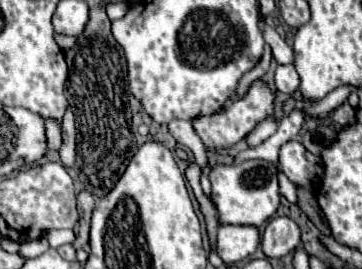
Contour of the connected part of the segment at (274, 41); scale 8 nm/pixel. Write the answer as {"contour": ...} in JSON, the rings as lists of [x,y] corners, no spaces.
{"contour":[[[260,23],[260,29],[264,33],[266,43],[272,47],[272,55],[278,65],[294,65],[294,51],[286,45],[286,41],[274,31],[270,23]]]}

